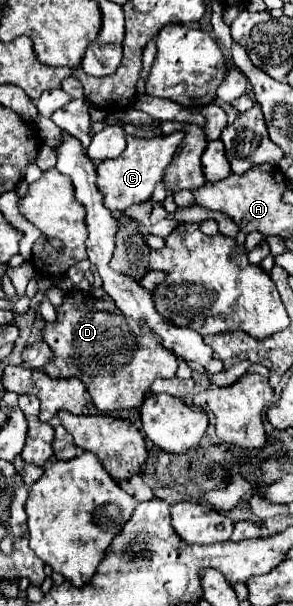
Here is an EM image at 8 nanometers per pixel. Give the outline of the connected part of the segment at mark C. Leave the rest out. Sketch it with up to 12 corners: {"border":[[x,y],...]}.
{"border":[[183,132],[127,136],[127,148],[97,166],[109,210],[151,198]]}

